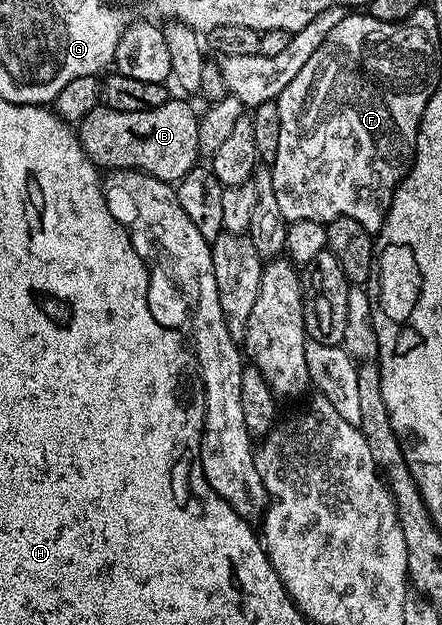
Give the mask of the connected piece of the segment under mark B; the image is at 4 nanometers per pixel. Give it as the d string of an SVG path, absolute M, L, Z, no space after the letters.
M169 98L162 106L154 110L114 110L97 106L86 114L78 125L80 145L92 163L104 170L117 168L135 168L137 172L145 172L159 180L178 182L190 169L197 167L202 153L198 146L198 126L200 116L184 100Z

